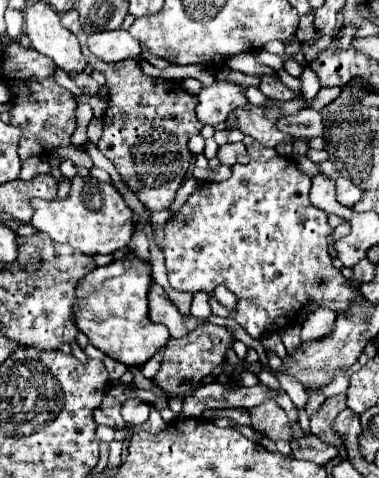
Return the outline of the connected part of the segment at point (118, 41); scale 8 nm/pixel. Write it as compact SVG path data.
M107 31L107 33L95 33L89 37L89 51L103 59L105 63L117 63L129 57L141 55L141 45L131 37L127 31Z

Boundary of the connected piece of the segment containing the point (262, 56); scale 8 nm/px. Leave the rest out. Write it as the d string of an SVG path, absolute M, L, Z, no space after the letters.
M259 50L254 53L255 59L266 66L279 70L283 67L285 58L279 55L271 54L265 50Z

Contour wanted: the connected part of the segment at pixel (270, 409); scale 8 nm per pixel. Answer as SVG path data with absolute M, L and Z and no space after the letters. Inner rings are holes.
M267 399L261 405L251 407L249 415L251 415L251 427L261 435L269 437L271 441L277 441L277 439L291 441L289 419L273 399Z

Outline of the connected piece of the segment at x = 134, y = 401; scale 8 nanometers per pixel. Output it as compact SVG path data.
M129 397L121 407L121 417L129 425L141 425L141 423L145 423L149 419L149 411L151 411L149 403L139 401L137 397Z

